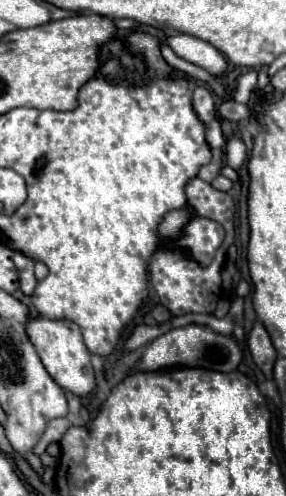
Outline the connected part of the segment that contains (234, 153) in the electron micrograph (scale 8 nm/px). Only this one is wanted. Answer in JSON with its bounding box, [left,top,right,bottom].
[226,139,246,169]

